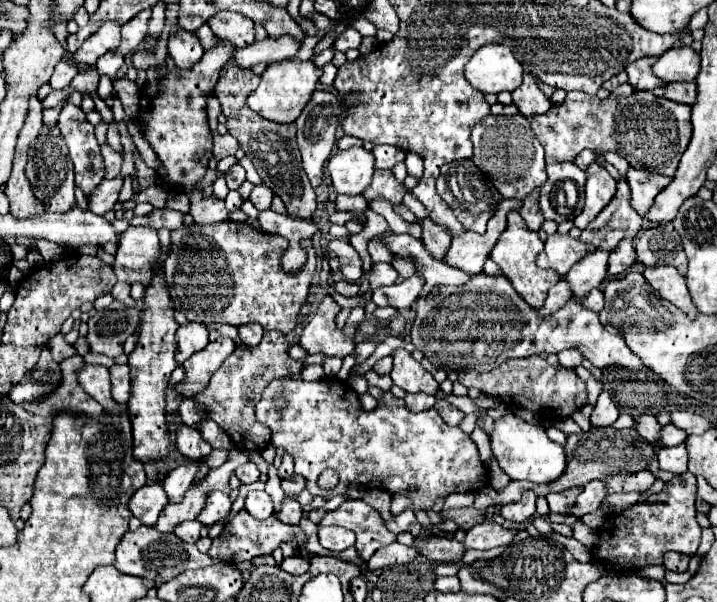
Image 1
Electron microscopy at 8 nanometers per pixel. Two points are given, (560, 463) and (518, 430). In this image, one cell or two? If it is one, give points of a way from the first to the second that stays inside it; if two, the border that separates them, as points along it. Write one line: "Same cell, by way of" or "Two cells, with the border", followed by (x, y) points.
Same cell, by way of (535, 453)

